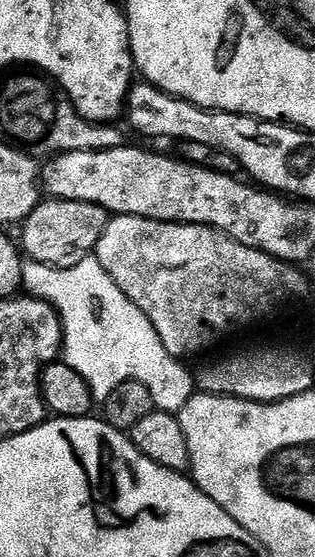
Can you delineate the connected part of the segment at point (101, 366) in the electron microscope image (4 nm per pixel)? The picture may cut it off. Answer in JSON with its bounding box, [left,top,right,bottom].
[34,256,197,415]

